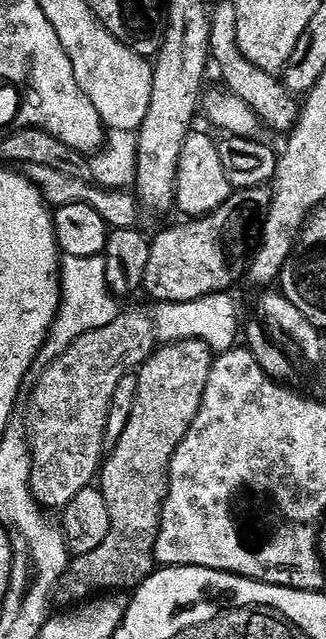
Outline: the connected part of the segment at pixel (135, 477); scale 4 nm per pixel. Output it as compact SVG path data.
M179 340L175 344L164 343L162 346L156 347L155 353L148 358L142 368L138 369L137 375L139 381L137 382L137 398L133 402L133 410L129 414L129 422L125 426L125 434L121 434L119 441L110 449L109 458L104 459L101 465L101 491L105 502L109 502L109 518L111 519L109 534L105 537L105 542L101 542L101 546L97 546L97 550L92 550L91 553L85 554L84 556L74 557L74 559L68 563L67 572L59 579L59 587L57 589L58 599L61 598L67 603L64 605L71 606L76 602L86 601L96 594L111 594L116 590L134 590L138 588L140 584L144 584L145 581L151 577L151 573L156 571L155 547L157 546L157 538L159 537L163 503L167 497L167 484L171 480L171 459L177 450L177 446L181 446L185 434L189 434L189 426L193 426L193 418L197 418L197 410L201 410L201 400L205 398L205 384L209 382L212 363L213 353L208 344L200 340Z

